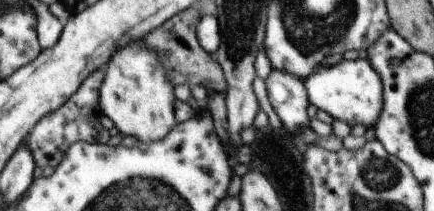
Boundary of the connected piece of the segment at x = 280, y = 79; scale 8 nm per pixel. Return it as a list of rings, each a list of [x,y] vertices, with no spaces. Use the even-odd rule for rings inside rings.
[[[271,69],[264,79],[266,95],[272,110],[287,133],[300,133],[309,123],[306,108],[309,106],[302,80],[286,73]]]

